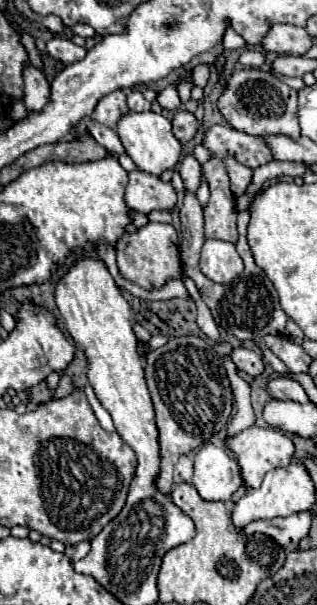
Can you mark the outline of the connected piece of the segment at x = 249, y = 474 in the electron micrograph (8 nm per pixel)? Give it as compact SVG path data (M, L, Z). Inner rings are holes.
M249 427L233 437L225 437L225 447L233 451L233 455L237 457L237 463L241 467L241 473L243 473L243 481L247 487L251 489L257 489L263 481L263 475L275 467L285 467L291 463L293 459L293 443L289 437L285 437L281 431L273 429L273 427Z

